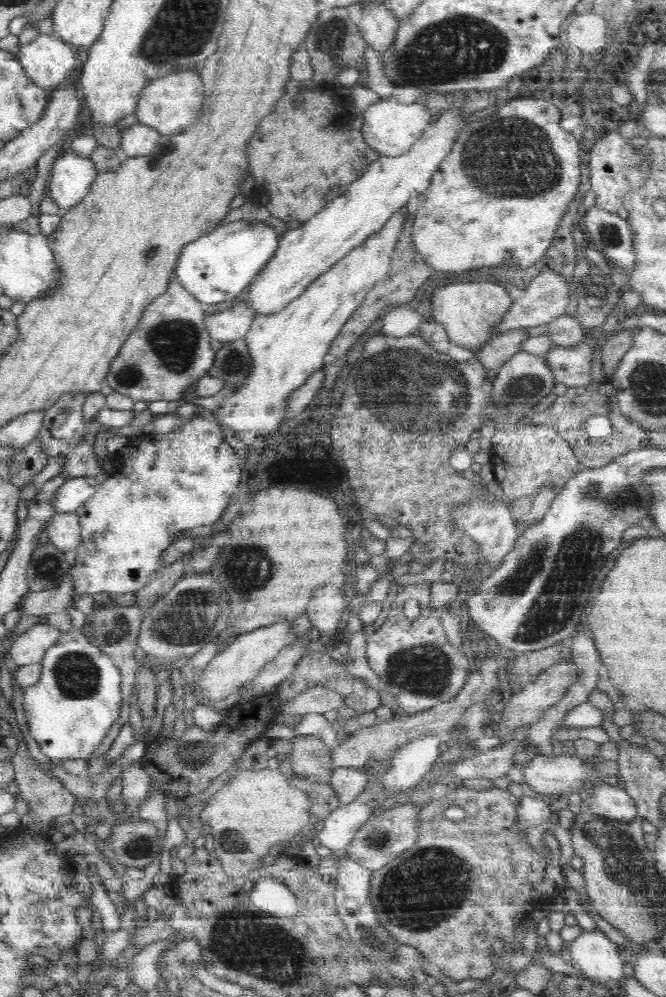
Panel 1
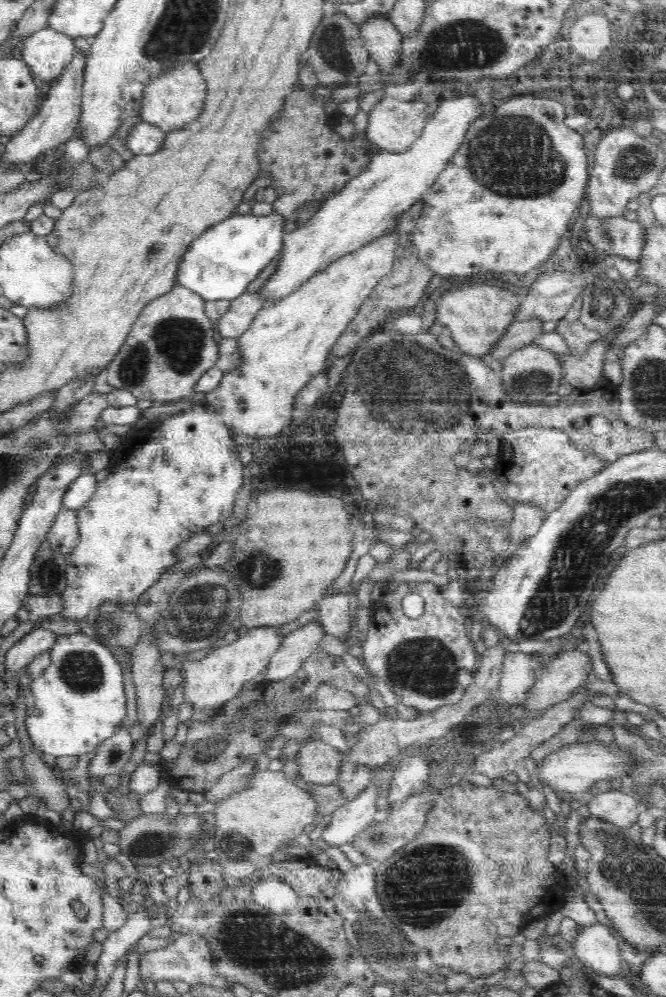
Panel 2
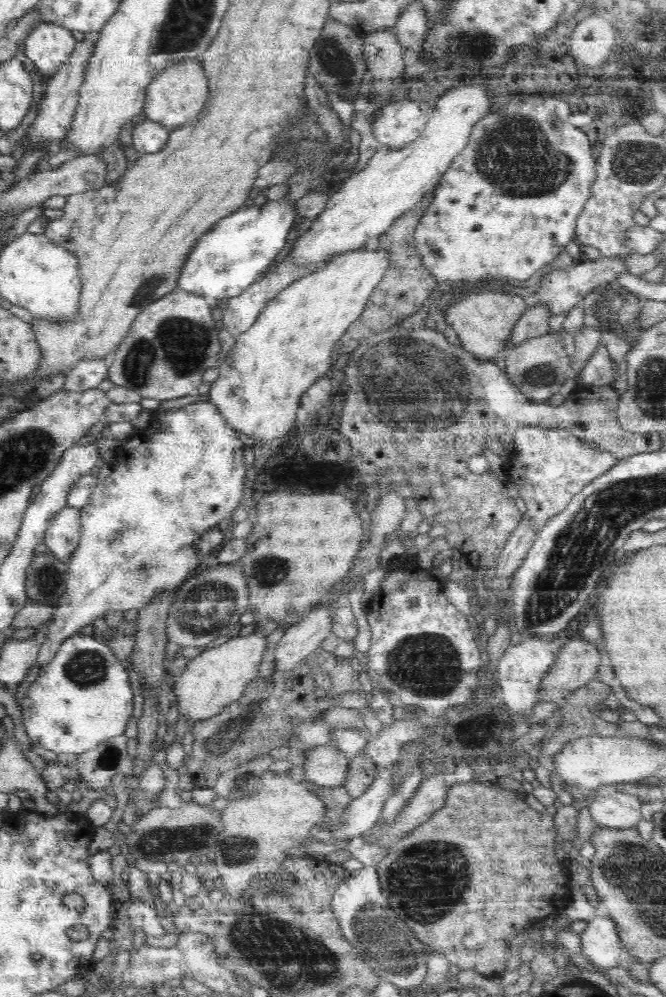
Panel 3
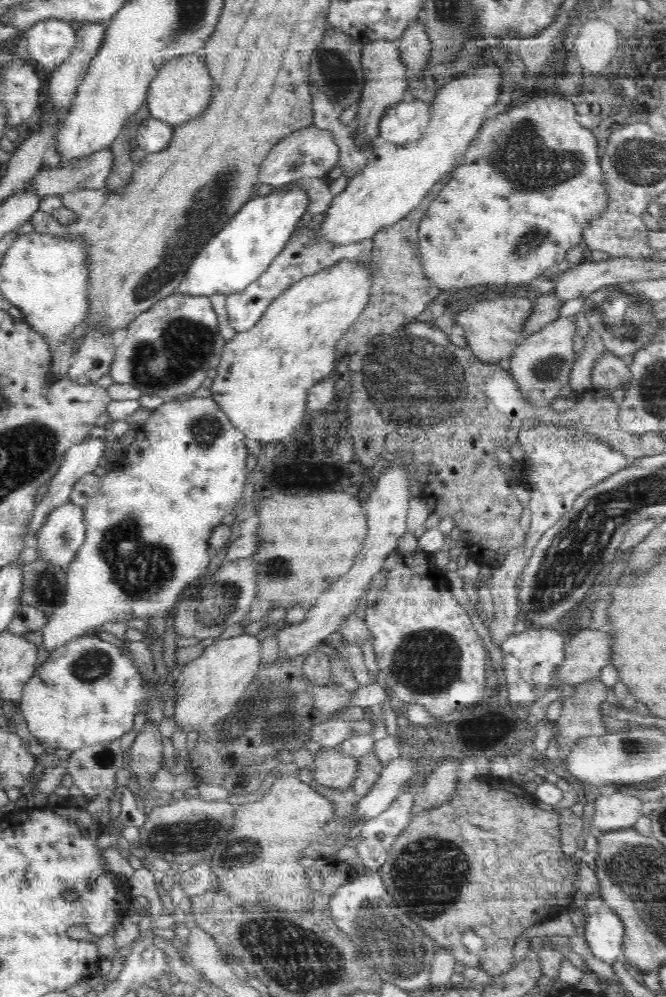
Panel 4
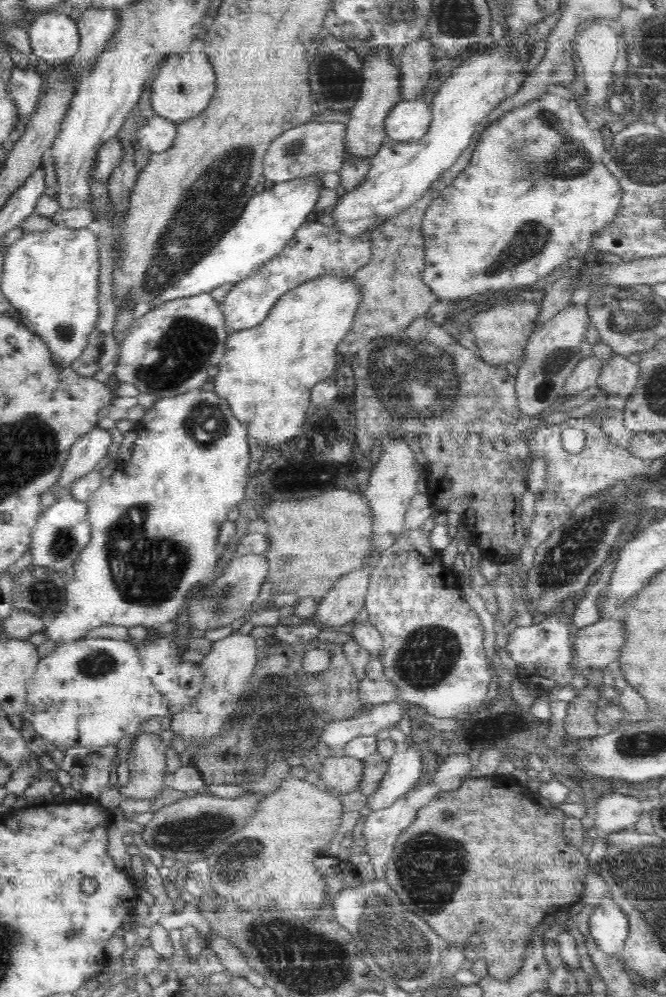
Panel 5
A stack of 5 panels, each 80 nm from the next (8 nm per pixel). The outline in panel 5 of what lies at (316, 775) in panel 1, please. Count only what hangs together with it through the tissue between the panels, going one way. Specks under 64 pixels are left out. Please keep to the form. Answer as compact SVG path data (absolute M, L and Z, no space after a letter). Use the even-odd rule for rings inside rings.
M348 755L330 756L321 760L318 776L320 785L334 793L350 793L362 782L363 761Z

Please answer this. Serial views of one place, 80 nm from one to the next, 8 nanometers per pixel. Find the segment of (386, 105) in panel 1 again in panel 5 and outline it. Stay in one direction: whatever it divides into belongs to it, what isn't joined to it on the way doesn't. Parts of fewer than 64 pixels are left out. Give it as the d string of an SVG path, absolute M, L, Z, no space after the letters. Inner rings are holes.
M424 97L402 100L384 119L388 139L403 143L420 140L428 132L431 118L431 106L424 101Z

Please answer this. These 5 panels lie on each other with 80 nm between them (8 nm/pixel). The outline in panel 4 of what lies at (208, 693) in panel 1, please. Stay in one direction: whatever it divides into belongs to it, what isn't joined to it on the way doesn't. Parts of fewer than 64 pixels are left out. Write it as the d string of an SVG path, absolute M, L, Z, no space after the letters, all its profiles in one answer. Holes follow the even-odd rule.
M242 634L236 638L230 638L216 642L205 648L202 655L196 660L190 661L182 666L181 674L175 680L175 690L178 698L175 700L174 720L176 726L180 726L185 732L197 730L206 732L214 728L216 723L220 723L227 714L231 713L234 705L243 697L246 688L256 678L258 672L261 654L261 641L257 636Z

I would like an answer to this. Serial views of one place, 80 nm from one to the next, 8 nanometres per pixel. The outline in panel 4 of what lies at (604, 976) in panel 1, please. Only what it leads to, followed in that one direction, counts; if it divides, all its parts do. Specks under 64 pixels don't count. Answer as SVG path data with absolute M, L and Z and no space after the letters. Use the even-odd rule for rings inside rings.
M611 909L590 915L582 934L590 952L601 962L612 965L623 953L624 925Z

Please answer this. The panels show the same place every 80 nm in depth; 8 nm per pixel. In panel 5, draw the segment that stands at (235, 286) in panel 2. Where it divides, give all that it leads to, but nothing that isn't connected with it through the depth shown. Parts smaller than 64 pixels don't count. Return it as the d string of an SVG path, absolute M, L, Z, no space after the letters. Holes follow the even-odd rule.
M320 174L306 178L294 178L286 182L264 185L243 208L236 222L210 247L202 258L186 271L173 288L167 289L152 307L160 303L212 292L214 288L230 284L236 286L242 280L254 276L262 264L272 260L291 241L296 230L307 222L307 216L315 210L322 180Z

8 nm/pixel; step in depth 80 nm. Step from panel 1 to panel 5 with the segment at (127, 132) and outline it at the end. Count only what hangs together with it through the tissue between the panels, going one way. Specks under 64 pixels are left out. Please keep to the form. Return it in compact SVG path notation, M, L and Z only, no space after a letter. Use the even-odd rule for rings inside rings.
M154 115L137 130L137 141L141 148L152 153L164 153L176 140L176 124L167 118Z

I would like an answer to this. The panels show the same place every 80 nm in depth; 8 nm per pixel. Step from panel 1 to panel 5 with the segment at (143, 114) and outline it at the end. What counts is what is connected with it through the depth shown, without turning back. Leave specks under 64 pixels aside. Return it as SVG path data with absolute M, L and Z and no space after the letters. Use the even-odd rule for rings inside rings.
M184 51L173 55L159 65L160 72L152 82L151 105L155 115L175 123L198 116L214 95L216 74L211 62L203 53Z

